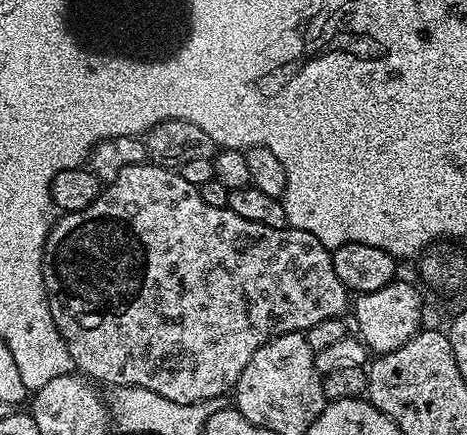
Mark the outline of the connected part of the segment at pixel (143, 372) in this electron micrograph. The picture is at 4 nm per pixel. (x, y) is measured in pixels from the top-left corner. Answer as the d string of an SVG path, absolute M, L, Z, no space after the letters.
M149 162L128 166L116 173L87 208L79 212L67 212L59 217L59 220L57 217L51 223L50 232L46 235L42 277L46 279L47 293L54 295L55 292L58 296L70 299L74 324L61 325L62 338L74 360L74 368L99 385L119 384L122 388L142 388L143 393L155 392L170 402L181 404L200 404L203 400L217 396L225 397L233 389L240 374L244 374L244 366L248 366L252 354L256 354L256 350L267 344L273 336L289 332L305 334L325 319L341 317L345 308L346 311L348 308L348 290L344 282L336 278L336 270L332 270L331 249L324 247L316 234L289 226L260 226L260 222L248 222L248 218L240 218L240 214L231 208L208 206L208 202L200 198L197 187L184 182L181 171L173 168L161 168Z

